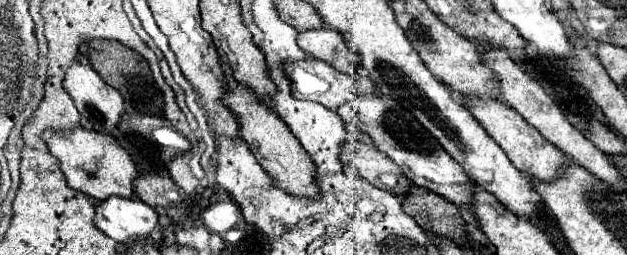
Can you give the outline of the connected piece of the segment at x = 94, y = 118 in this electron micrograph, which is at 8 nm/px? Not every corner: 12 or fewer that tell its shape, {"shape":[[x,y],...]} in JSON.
{"shape":[[80,61],[64,89],[82,123],[112,133],[124,113],[122,95]]}

